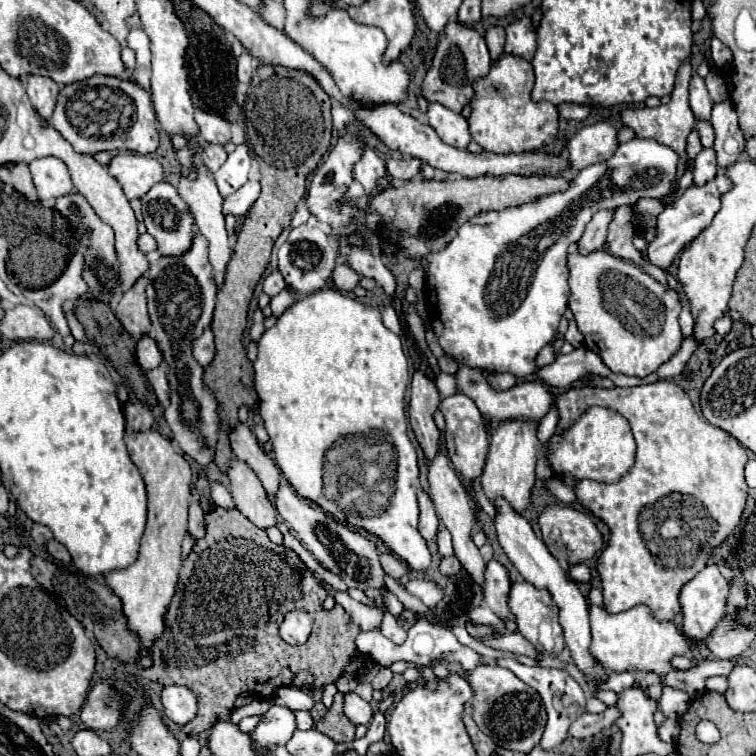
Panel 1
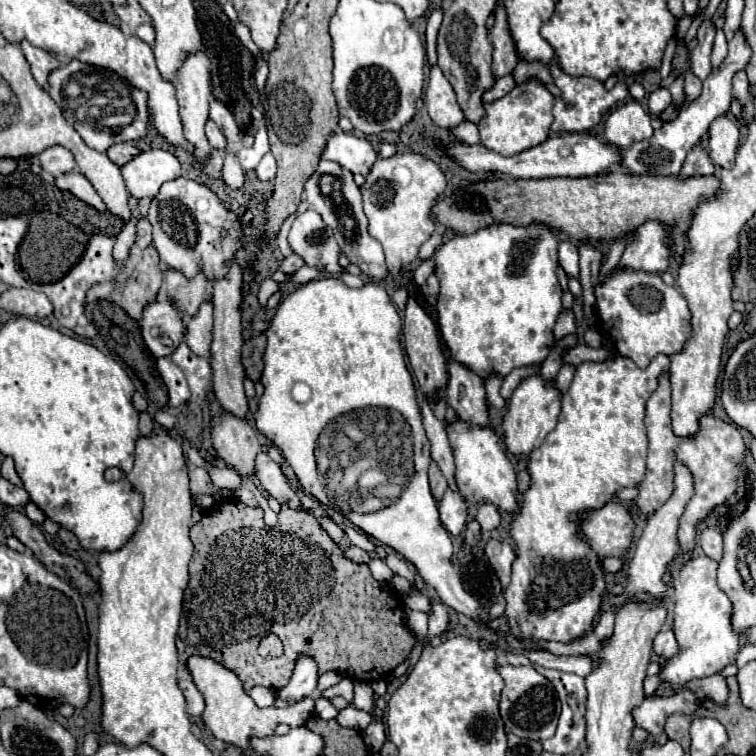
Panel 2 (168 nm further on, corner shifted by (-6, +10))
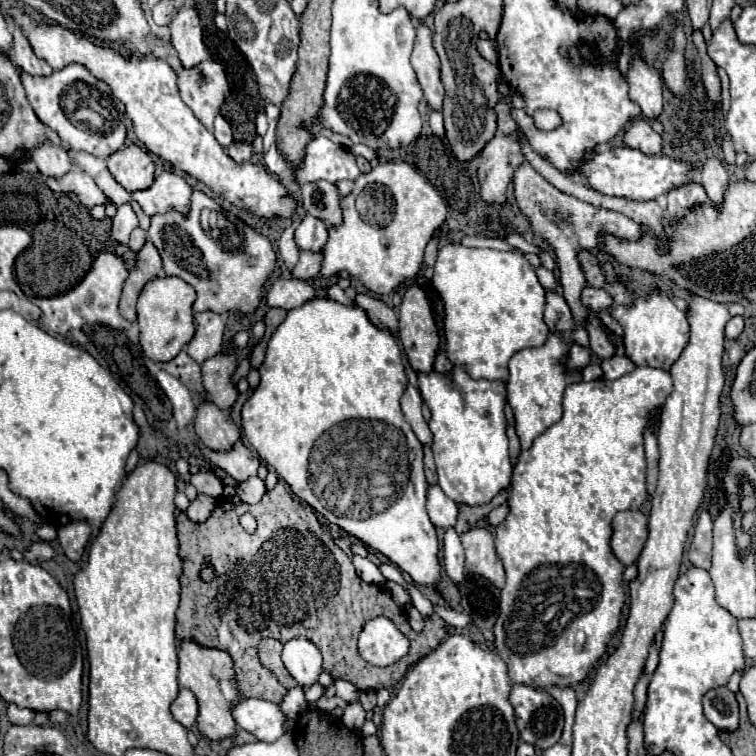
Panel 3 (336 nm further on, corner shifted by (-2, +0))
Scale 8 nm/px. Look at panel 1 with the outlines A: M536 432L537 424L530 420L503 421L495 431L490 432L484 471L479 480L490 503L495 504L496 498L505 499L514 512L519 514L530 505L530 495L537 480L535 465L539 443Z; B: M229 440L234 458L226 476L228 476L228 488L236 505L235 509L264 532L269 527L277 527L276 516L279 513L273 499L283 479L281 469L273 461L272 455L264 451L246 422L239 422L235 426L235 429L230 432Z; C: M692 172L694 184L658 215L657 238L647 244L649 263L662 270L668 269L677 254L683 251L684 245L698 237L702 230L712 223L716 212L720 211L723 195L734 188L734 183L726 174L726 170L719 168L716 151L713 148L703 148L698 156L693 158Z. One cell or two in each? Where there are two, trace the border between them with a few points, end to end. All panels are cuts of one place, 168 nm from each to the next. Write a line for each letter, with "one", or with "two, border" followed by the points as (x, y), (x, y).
A: one
B: two, border (234, 458), (241, 460), (254, 473), (261, 482), (265, 492), (272, 499)
C: two, border (720, 169), (704, 184), (694, 184)

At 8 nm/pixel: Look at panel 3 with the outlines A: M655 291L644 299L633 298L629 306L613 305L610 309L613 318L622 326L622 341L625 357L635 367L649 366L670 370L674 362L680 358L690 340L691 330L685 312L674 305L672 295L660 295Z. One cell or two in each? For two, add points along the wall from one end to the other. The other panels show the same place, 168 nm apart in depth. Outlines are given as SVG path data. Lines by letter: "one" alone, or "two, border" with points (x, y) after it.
A: one

